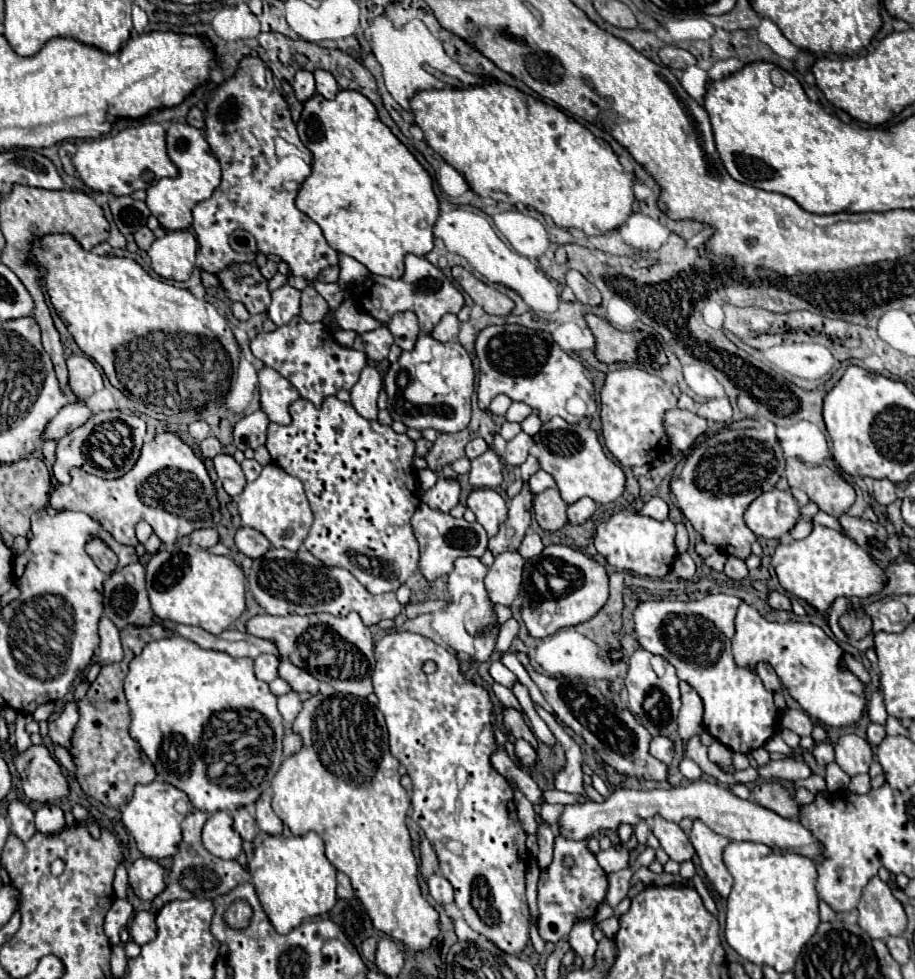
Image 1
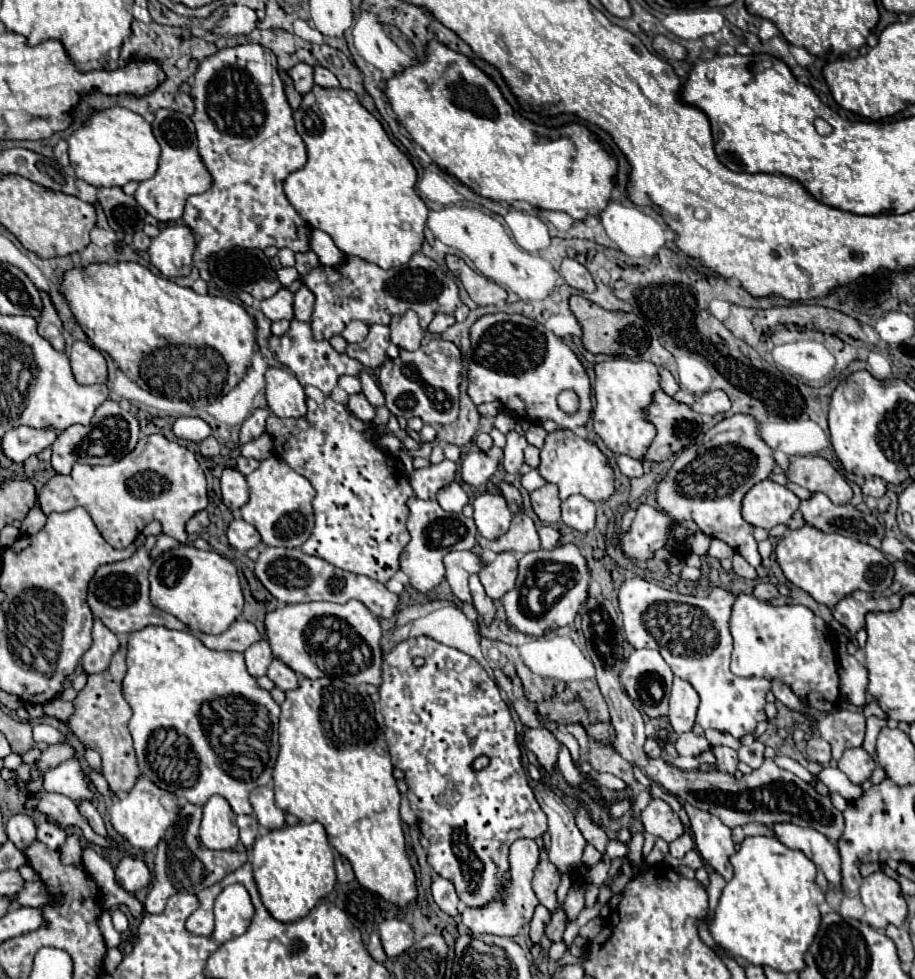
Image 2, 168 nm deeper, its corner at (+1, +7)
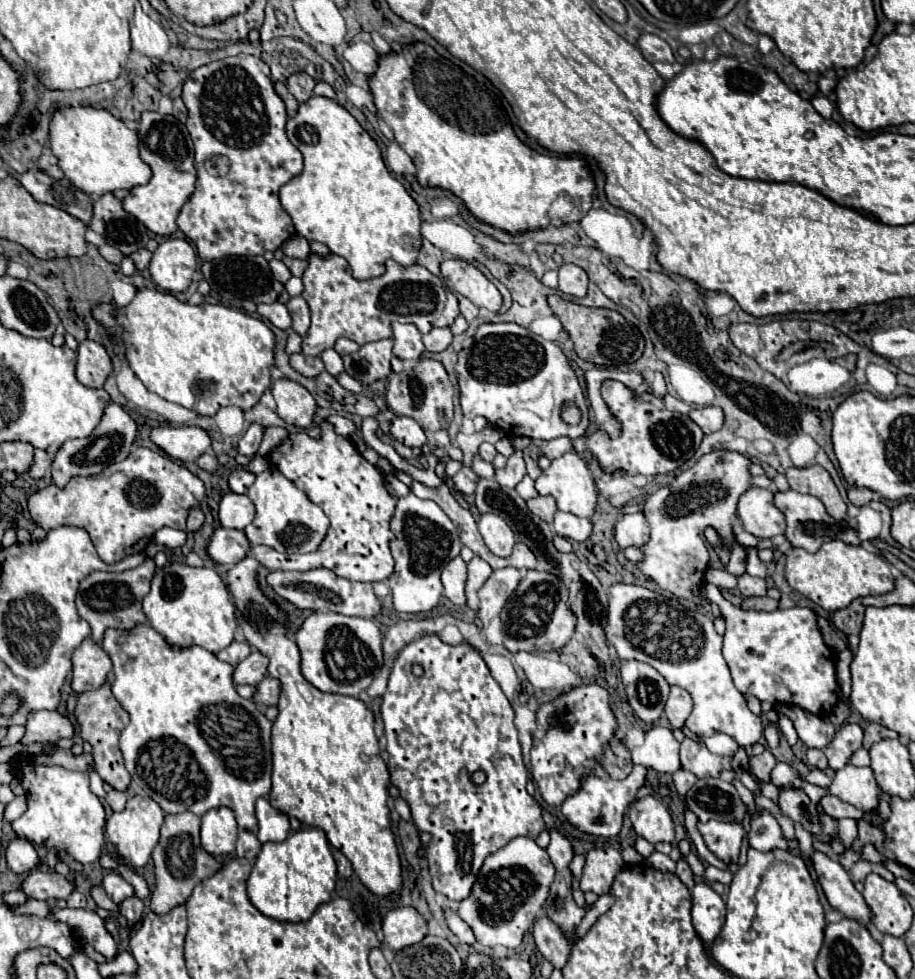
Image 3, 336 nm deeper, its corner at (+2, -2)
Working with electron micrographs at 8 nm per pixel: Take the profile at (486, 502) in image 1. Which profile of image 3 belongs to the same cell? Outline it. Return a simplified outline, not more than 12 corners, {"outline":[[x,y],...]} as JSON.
{"outline":[[486,513],[478,521],[494,555],[508,557],[516,537],[502,517]]}

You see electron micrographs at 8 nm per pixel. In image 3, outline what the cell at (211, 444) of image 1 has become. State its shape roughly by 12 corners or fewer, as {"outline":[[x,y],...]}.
{"outline":[[204,453],[196,459],[198,467],[204,471],[216,471],[216,455]]}

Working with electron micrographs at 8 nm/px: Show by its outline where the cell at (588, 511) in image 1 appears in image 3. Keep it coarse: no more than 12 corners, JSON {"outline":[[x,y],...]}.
{"outline":[[564,511],[554,515],[554,531],[566,539],[586,541],[590,519]]}

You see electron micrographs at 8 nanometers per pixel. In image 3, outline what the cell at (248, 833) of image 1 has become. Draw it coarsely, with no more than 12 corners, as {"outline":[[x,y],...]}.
{"outline":[[240,831],[236,855],[254,863],[262,843],[252,831]]}

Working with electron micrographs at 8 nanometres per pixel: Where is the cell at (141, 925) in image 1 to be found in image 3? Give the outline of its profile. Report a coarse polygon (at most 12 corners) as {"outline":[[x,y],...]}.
{"outline":[[130,897],[120,905],[120,913],[134,925],[142,919],[144,903]]}

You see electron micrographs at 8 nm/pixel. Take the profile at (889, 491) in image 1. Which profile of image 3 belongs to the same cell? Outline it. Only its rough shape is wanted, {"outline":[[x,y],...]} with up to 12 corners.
{"outline":[[852,487],[848,501],[856,507],[864,507],[872,501],[870,489]]}

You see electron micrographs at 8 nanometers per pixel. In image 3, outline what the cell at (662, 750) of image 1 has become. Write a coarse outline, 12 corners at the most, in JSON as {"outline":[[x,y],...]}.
{"outline":[[634,765],[622,779],[582,779],[562,815],[582,833],[616,837],[646,781]]}

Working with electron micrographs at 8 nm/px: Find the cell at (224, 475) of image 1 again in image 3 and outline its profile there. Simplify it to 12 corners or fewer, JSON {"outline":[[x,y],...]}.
{"outline":[[226,493],[222,527],[242,531],[254,519],[248,495]]}

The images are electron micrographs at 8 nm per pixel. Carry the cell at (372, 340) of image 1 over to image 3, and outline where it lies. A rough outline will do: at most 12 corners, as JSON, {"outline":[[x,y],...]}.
{"outline":[[392,339],[366,343],[344,357],[344,371],[362,385],[392,373]]}

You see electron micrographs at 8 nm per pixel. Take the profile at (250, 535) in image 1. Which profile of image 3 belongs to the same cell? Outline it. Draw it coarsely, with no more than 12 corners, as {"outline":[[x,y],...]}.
{"outline":[[218,527],[208,541],[208,557],[234,565],[246,557],[244,531]]}

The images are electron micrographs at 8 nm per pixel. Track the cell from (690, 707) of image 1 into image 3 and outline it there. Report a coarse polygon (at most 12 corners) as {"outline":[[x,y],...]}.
{"outline":[[670,687],[664,709],[670,725],[682,729],[692,697],[682,687]]}

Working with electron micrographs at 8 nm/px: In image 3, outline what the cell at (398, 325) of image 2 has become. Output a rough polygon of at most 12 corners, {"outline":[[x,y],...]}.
{"outline":[[394,323],[394,355],[418,359],[422,333],[414,325]]}

